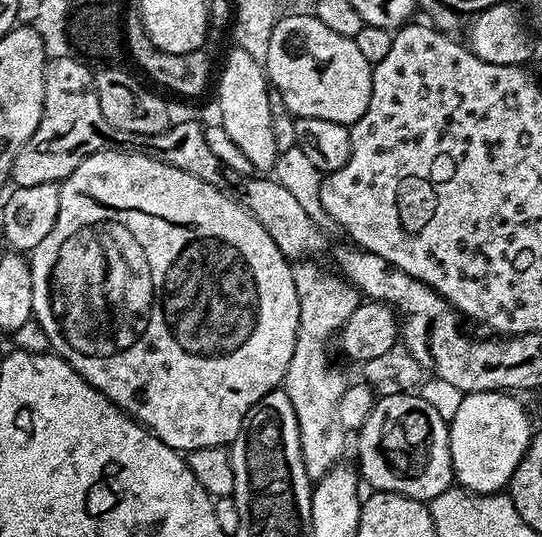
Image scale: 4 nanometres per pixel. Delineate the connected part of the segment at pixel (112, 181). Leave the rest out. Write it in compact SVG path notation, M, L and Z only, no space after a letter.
M125 150L94 152L90 156L86 156L86 160L82 160L82 164L78 164L78 168L74 168L74 172L70 172L70 176L59 183L59 187L58 220L54 220L54 228L50 232L50 236L46 236L46 240L42 240L42 244L38 244L38 248L31 251L30 254L32 283L34 284L32 317L42 328L42 332L46 332L49 347L69 362L91 386L103 392L119 410L135 418L141 426L152 431L154 436L158 436L158 440L162 440L170 448L187 452L194 448L228 446L238 436L246 412L250 412L250 408L254 404L258 404L258 400L262 400L262 396L266 396L283 383L286 367L290 365L290 356L294 356L294 340L298 336L298 292L292 275L293 263L285 258L278 248L278 244L274 244L274 240L270 240L270 232L266 232L266 228L262 228L262 224L258 224L256 217L234 200L230 200L230 196L226 196L218 188L206 184L206 180L198 180L198 176L190 176L190 172L182 172L182 168L174 168L170 164L159 162L150 156L127 154Z

